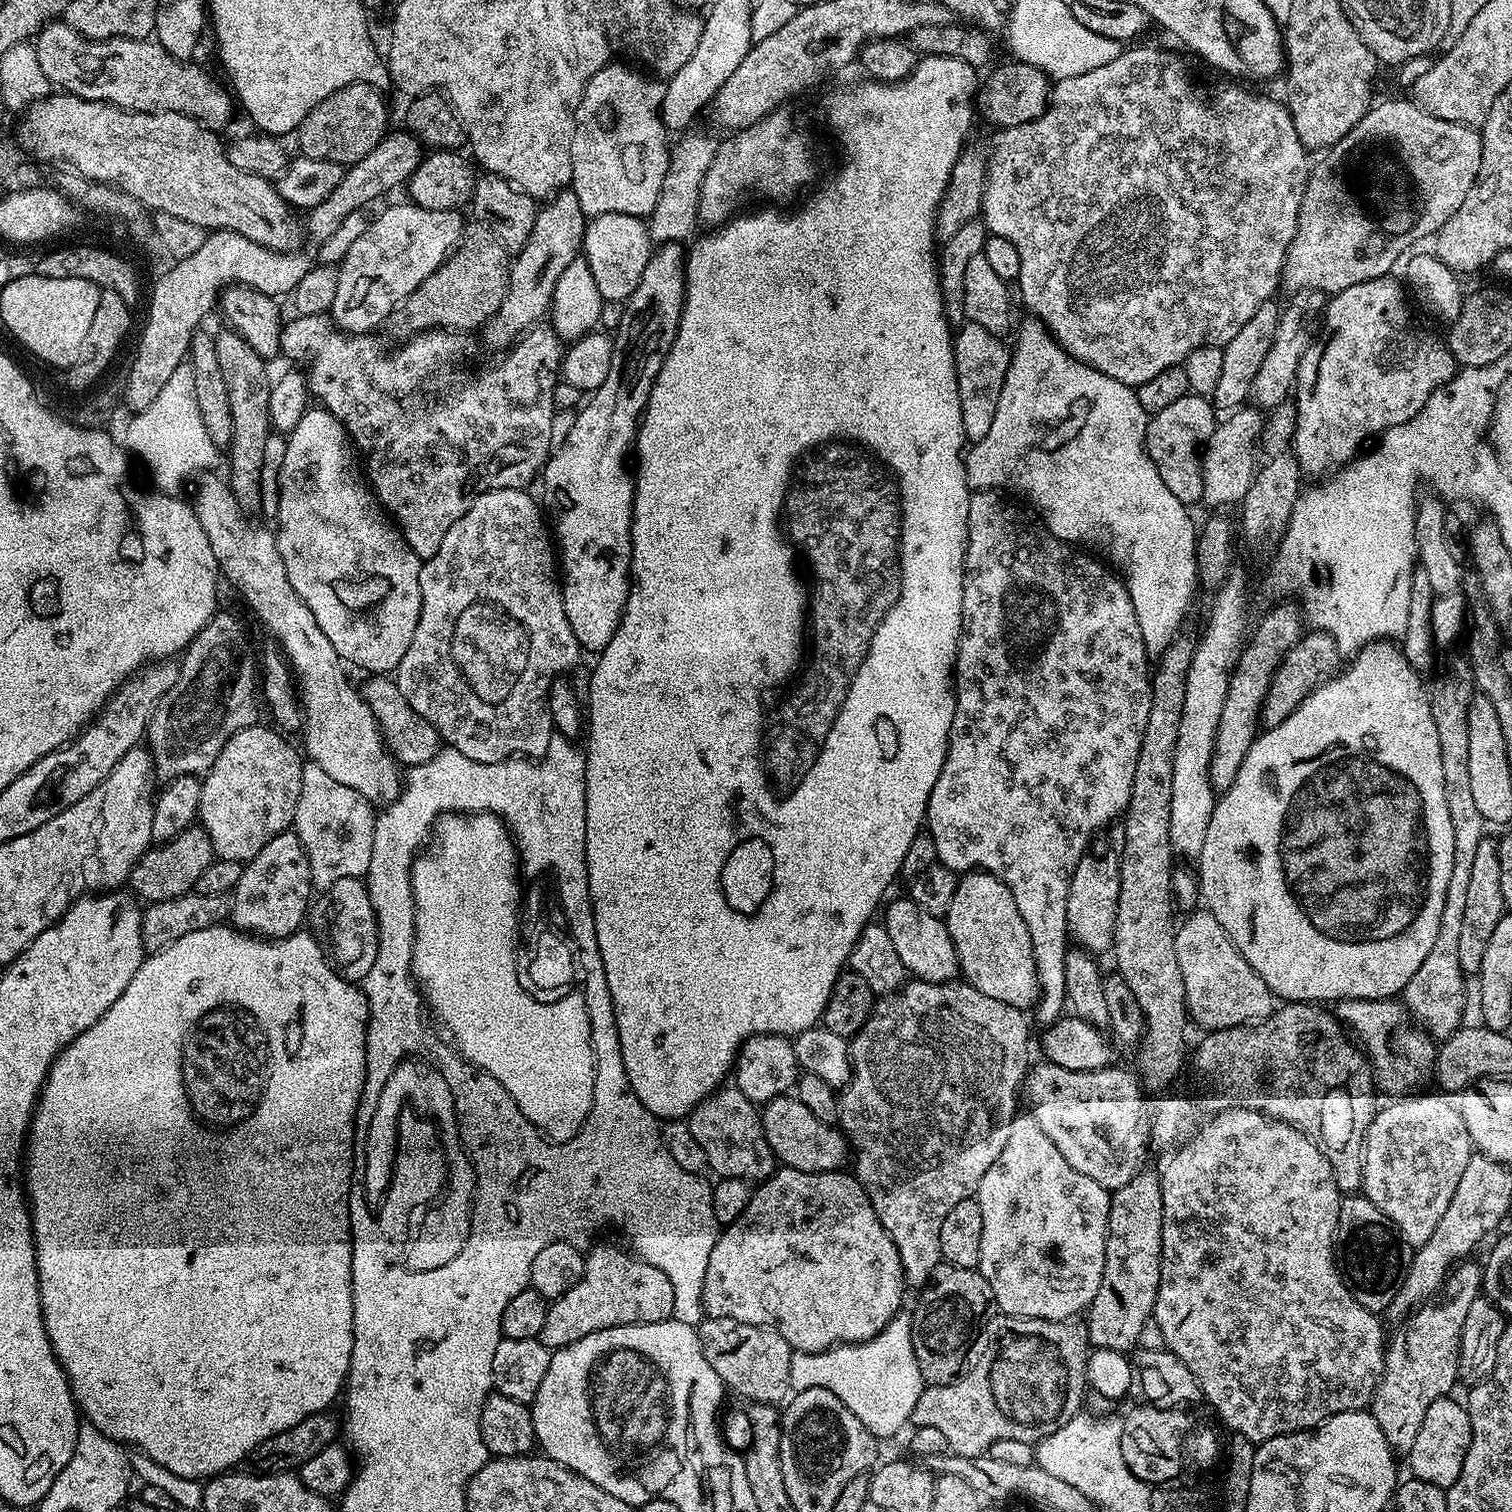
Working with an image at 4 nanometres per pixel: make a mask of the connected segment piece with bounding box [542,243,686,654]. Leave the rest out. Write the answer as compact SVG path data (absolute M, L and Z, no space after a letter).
M683 243L662 244L653 251L646 262L646 270L642 270L642 282L638 282L638 290L634 290L634 294L623 301L624 313L621 324L614 331L610 374L606 374L606 382L602 382L602 386L598 386L598 390L587 397L586 403L576 412L570 434L566 435L561 445L554 448L542 469L542 504L550 517L554 540L558 545L566 618L570 622L570 630L574 630L574 638L585 653L599 654L608 645L610 638L614 638L614 630L618 630L618 622L628 601L632 570L634 476L629 465L627 468L624 463L627 460L629 463L630 449L636 439L640 417L648 404L654 378L658 378L664 355L678 334L680 315L684 309L685 263L686 248Z

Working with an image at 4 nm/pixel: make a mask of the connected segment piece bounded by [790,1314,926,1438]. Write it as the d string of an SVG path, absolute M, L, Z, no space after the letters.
M898 1314L872 1340L864 1344L841 1344L827 1348L825 1352L801 1352L793 1355L790 1366L790 1382L796 1392L821 1388L838 1394L877 1438L892 1436L905 1423L911 1421L918 1398L924 1393L926 1382L918 1370L918 1358L912 1345L914 1320L911 1315Z

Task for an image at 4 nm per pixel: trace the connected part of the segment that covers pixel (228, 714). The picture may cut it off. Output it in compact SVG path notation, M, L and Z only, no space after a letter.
M220 610L189 642L179 661L178 682L158 702L146 733L146 747L152 753L152 766L161 781L208 772L222 746L238 730L257 723L258 668L255 663L252 665L247 636L238 617Z

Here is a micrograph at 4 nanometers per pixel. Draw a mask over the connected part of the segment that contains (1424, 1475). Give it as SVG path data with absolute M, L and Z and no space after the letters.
M1451 1395L1438 1398L1438 1402L1430 1402L1430 1410L1426 1410L1426 1418L1418 1430L1418 1438L1414 1438L1414 1446L1406 1453L1406 1460L1412 1467L1411 1475L1417 1480L1434 1482L1434 1486L1445 1490L1455 1482L1458 1474L1462 1474L1462 1462L1466 1458L1466 1450L1470 1450L1472 1427L1470 1414L1463 1403L1452 1400Z

